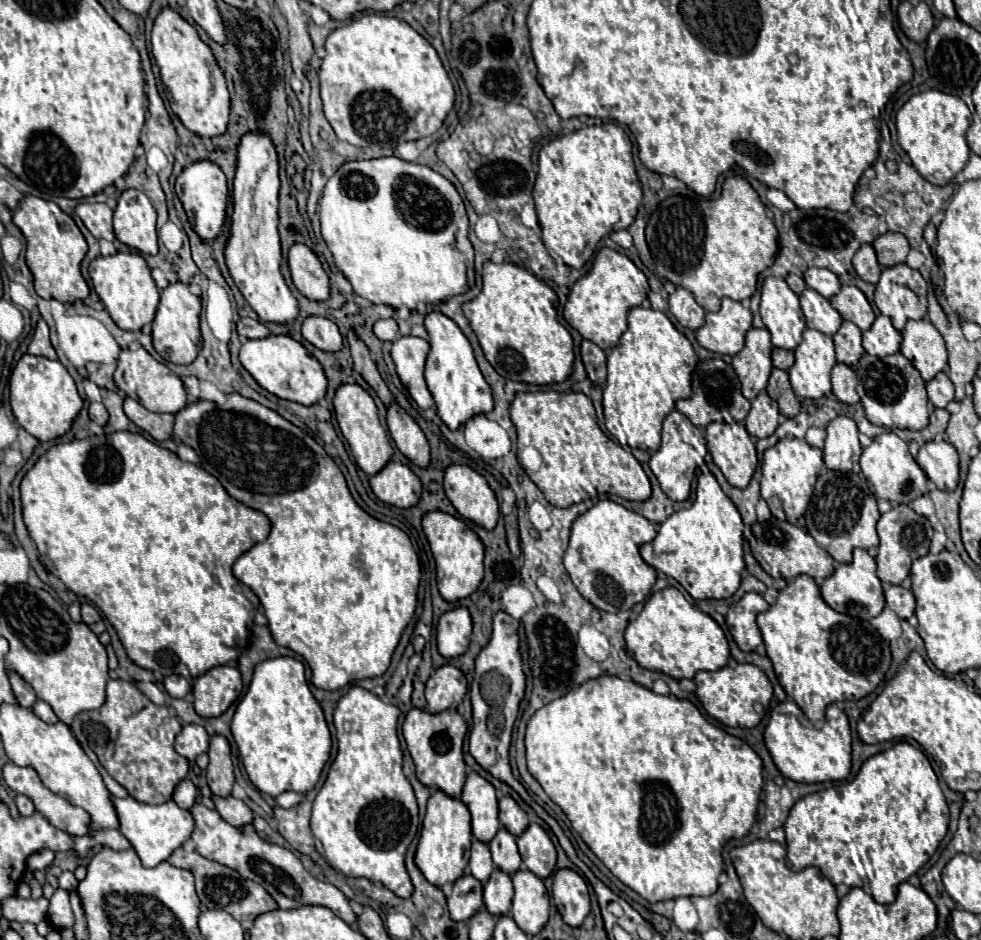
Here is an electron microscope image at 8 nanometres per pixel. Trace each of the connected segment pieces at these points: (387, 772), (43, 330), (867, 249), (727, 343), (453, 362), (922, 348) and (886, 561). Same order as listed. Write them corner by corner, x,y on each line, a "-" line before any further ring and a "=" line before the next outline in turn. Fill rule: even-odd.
352,686
334,710
334,726
338,736
338,754
328,770
326,782
316,794
312,808
312,834
318,836
328,864
352,878
368,878
392,890
400,898
412,896
412,880
404,864
404,854
418,832
418,806
414,790
402,772
402,748
398,740
400,710
382,702
376,694
=
44,320
38,322
36,326
36,332
34,332
34,338
28,346
28,354
32,356
44,356
44,358
50,358
50,360
56,360
56,350
52,348
50,344
50,336
48,336
48,324
=
864,244
852,258
852,264
854,264
854,270
856,274
870,282
870,284
876,284
880,280
880,274
882,274
882,268
876,260
876,252
872,248
872,244
=
722,298
718,312
706,312
706,322
696,330
696,340
716,354
738,354
744,348
744,336
752,328
752,312
742,302
=
430,312
430,314
426,314
424,326
430,336
430,354
426,360
426,384
434,396
440,418
452,430
456,430
468,418
490,412
494,408
492,392
490,392
490,386
486,384
484,376
480,374
480,368
474,360
474,352
472,352
468,338
462,334
462,330
456,326
456,322
452,322
448,316
444,316
440,312
=
928,318
908,320
902,338
900,352
920,370
926,382
930,382
938,372
946,370
948,352
944,338
932,326
932,322
928,322
=
900,504
892,508
890,512
882,514
878,520
878,536
880,536
880,546
878,546
878,556
876,556
878,578
888,584
902,584
902,580
910,576
912,562
930,552
932,532
934,530
930,522
924,516
916,514
906,504

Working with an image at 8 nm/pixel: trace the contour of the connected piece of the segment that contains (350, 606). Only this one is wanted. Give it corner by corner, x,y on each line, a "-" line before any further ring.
230,394
230,400
222,406
214,404
214,402
194,402
184,406
178,414
176,414
176,426
174,426
174,436
180,438
184,444
192,446
194,452
202,458
202,468
208,470
212,476
216,476
222,486
226,488
226,492
236,498
238,502
264,512
270,518
272,524
272,532
270,536
256,544
254,548
250,548
246,554
242,554
236,562
234,562
234,576
244,582
246,586
250,586
254,590
254,594
260,598
260,604
264,608
264,614
268,618
268,628
272,632
272,638
276,640
276,644
286,646
290,650
294,650
296,654
304,656
304,660
308,662
310,670
312,670
312,684
316,688
322,690
340,690
350,682
356,680
366,680
366,678
376,678
382,676
392,660
392,654
400,642
400,636
406,628
406,624
410,622
410,618
416,612
416,596
418,596
418,584
420,584
420,562
418,562
418,554
412,548
410,538
396,526
386,524
376,520
374,516
366,514
352,498
348,484
344,480
344,474
340,472
340,468
334,464
334,460
324,452
324,448
306,432
302,432
298,426
290,424
288,420
284,420
280,414
272,412
270,408
248,400
240,394

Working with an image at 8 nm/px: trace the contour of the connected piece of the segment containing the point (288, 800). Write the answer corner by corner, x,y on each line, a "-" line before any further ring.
282,792
278,798
276,798
278,806
282,808
292,808
292,806
298,806
302,802
302,794
298,792

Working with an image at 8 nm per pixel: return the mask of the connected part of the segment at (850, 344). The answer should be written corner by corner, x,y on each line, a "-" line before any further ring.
844,320
842,326
840,326
840,330
832,338
834,338
838,362
842,362
846,366
856,366
858,360
862,358
862,354
864,354
860,328
856,324

